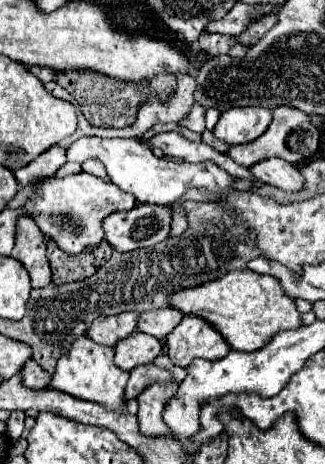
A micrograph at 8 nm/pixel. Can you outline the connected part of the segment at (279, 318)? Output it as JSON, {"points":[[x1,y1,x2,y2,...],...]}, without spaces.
{"points":[[252,270,228,272,210,284,180,290,170,298,170,302,184,314,198,314,206,318,224,336,230,348,238,352,256,352,258,348,264,348,278,332,298,330,302,326,302,314,296,310,294,298,282,292,278,278,256,274]]}

